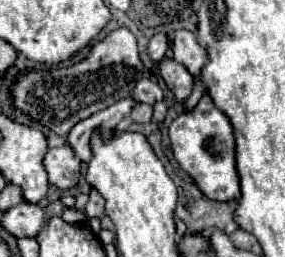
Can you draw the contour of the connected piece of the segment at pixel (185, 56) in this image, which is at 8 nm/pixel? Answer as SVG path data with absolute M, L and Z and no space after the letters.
M184 29L176 31L172 49L174 49L174 61L184 65L194 77L200 77L200 71L208 61L208 53L198 45L196 35Z

